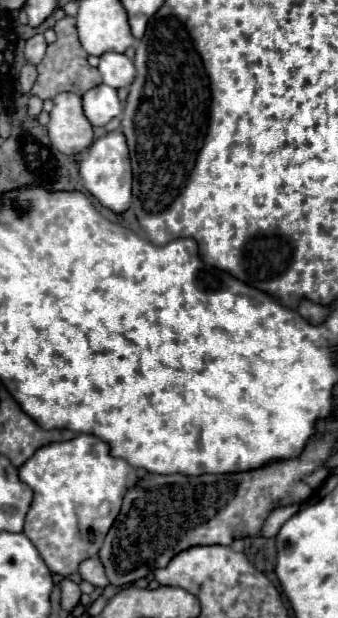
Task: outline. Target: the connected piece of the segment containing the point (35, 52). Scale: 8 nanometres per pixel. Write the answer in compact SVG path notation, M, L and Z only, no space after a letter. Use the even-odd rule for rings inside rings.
M36 34L36 36L32 36L32 38L26 42L24 58L26 58L26 62L30 62L30 64L40 64L44 52L46 52L44 36L42 36L42 34Z

